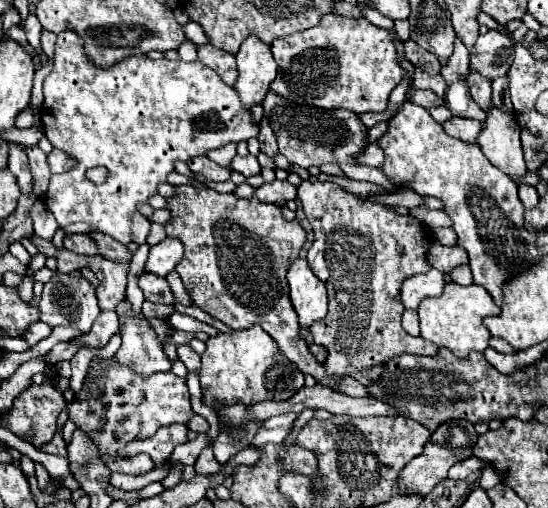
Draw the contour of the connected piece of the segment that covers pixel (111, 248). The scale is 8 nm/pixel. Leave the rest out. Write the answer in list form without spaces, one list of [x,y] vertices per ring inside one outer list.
[[[92,232],[90,236],[96,240],[96,244],[98,244],[102,256],[106,256],[106,258],[110,258],[110,260],[118,260],[118,262],[130,264],[132,252],[130,252],[124,244],[118,244],[114,238],[110,238],[110,236],[106,236],[106,234],[96,234],[96,232]]]

